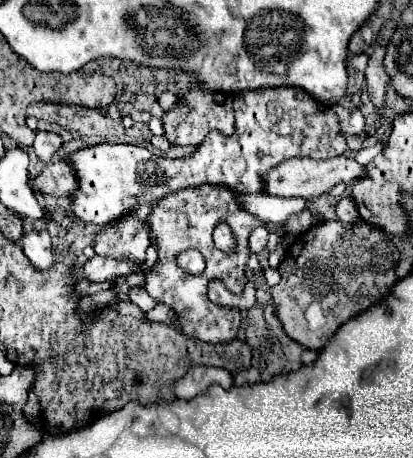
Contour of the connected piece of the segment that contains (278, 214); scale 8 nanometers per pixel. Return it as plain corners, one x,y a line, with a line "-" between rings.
234,193
234,199
244,211
248,211
256,219
260,219
264,223
272,223
272,225
284,225
290,215
306,209
306,199
298,199
298,197
274,199
274,197
262,195
262,193
256,193
256,195

